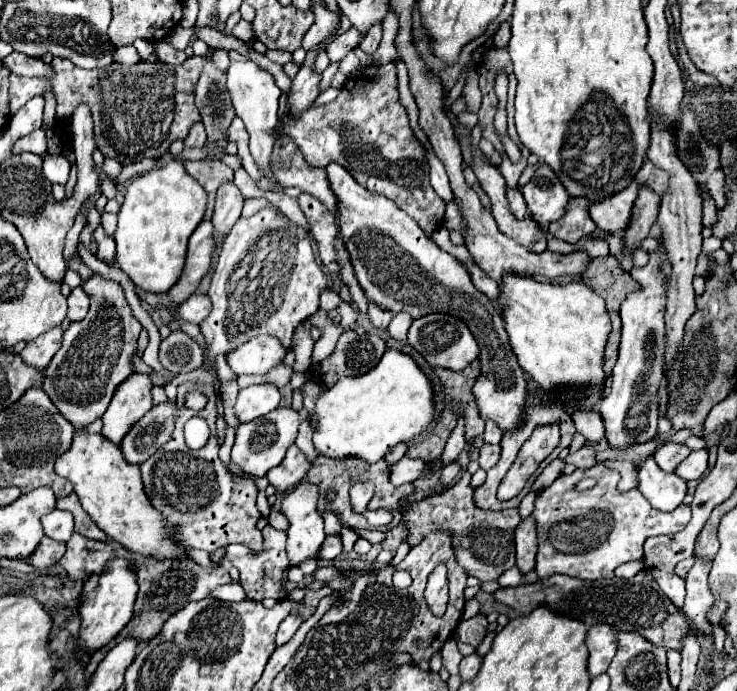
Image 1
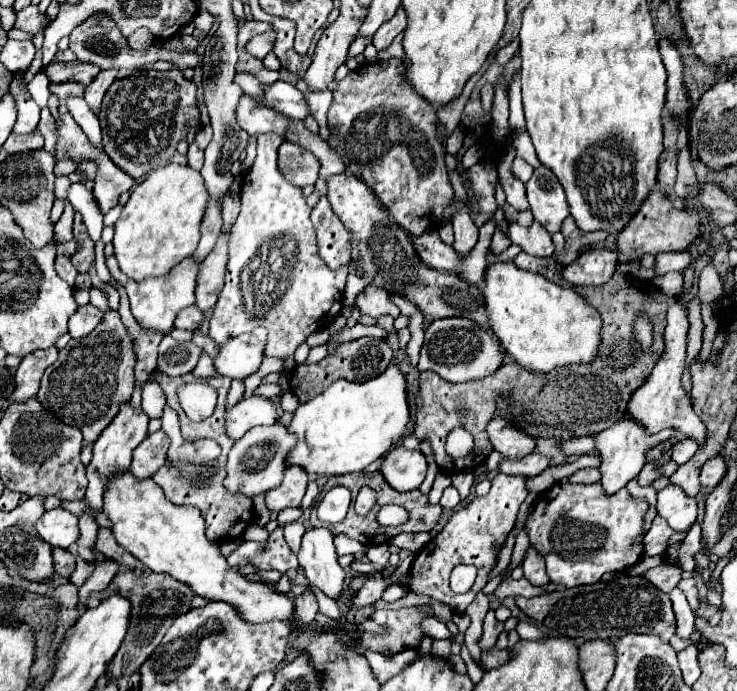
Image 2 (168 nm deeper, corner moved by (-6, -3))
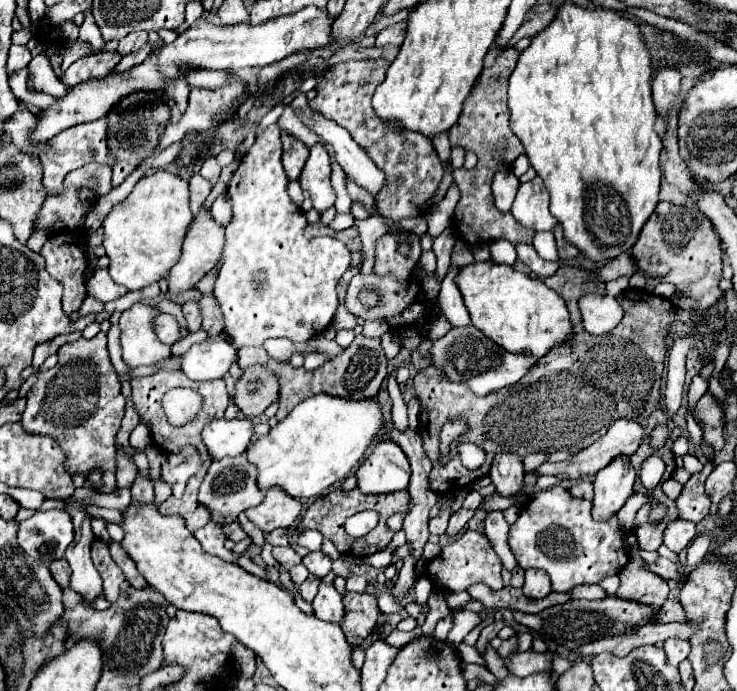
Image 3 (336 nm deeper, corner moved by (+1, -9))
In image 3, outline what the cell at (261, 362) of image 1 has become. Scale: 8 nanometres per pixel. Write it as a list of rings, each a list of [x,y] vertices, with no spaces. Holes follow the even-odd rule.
[[[206,339],[182,355],[182,373],[194,381],[222,379],[238,363],[238,351],[224,339]]]

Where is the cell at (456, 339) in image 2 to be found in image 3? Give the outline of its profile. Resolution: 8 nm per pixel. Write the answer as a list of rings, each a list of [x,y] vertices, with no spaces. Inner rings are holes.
[[[474,325],[468,327],[452,327],[444,337],[432,341],[430,361],[434,367],[440,367],[452,383],[468,385],[476,395],[488,395],[512,383],[518,383],[520,377],[536,363],[534,357],[524,357],[516,353],[508,353],[494,341],[490,341],[482,331]]]

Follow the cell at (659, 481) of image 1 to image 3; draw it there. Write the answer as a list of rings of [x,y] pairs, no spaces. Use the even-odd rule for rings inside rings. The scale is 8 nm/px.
[[[674,519],[664,529],[664,545],[676,553],[686,549],[696,535],[696,525],[684,519]]]

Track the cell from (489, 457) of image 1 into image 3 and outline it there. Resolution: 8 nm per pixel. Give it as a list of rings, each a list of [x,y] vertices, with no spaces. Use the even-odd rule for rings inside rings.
[[[618,419],[616,423],[610,425],[610,429],[606,431],[604,437],[600,437],[596,443],[592,443],[590,447],[582,449],[580,453],[576,453],[572,457],[572,461],[564,461],[564,463],[544,463],[540,465],[534,475],[556,475],[558,479],[580,479],[580,477],[588,477],[588,475],[596,475],[600,471],[600,467],[606,467],[606,463],[610,463],[614,457],[618,455],[632,455],[632,451],[636,451],[636,447],[640,447],[644,439],[644,425],[632,421],[632,419]]]

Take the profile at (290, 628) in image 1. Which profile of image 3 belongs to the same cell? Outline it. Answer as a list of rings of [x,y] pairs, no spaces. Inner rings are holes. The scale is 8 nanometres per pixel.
[[[308,575],[308,579],[300,585],[298,593],[300,593],[300,597],[302,597],[306,603],[312,603],[312,599],[314,599],[314,595],[316,595],[318,583],[320,583],[320,579],[318,579],[316,575]]]

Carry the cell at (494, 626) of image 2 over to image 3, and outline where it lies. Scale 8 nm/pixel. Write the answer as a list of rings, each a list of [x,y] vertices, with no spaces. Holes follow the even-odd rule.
[[[516,635],[510,637],[510,639],[506,639],[506,641],[502,641],[500,637],[494,637],[494,639],[490,641],[490,645],[492,645],[502,657],[508,657],[510,653],[516,651]]]

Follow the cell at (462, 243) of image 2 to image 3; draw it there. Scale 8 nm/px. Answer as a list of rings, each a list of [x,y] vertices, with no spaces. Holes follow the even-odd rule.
[[[452,265],[442,281],[442,289],[440,289],[440,295],[438,295],[438,303],[444,311],[444,315],[448,317],[448,321],[456,327],[462,327],[462,325],[468,325],[470,323],[470,315],[464,307],[464,299],[460,295],[460,289],[456,287],[456,275],[460,273],[460,265]]]

